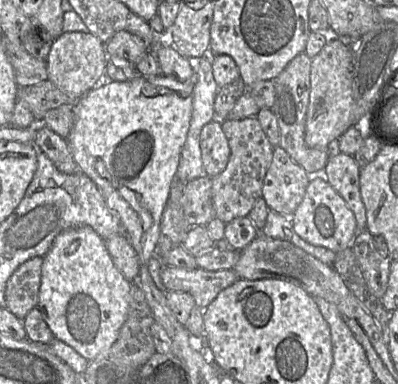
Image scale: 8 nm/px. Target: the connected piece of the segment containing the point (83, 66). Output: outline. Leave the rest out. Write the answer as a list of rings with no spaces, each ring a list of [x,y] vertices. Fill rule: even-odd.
[[[79,31],[63,32],[59,37],[53,40],[50,48],[47,58],[48,79],[72,101],[76,101],[106,78],[106,65],[108,60],[105,44],[94,34]]]

